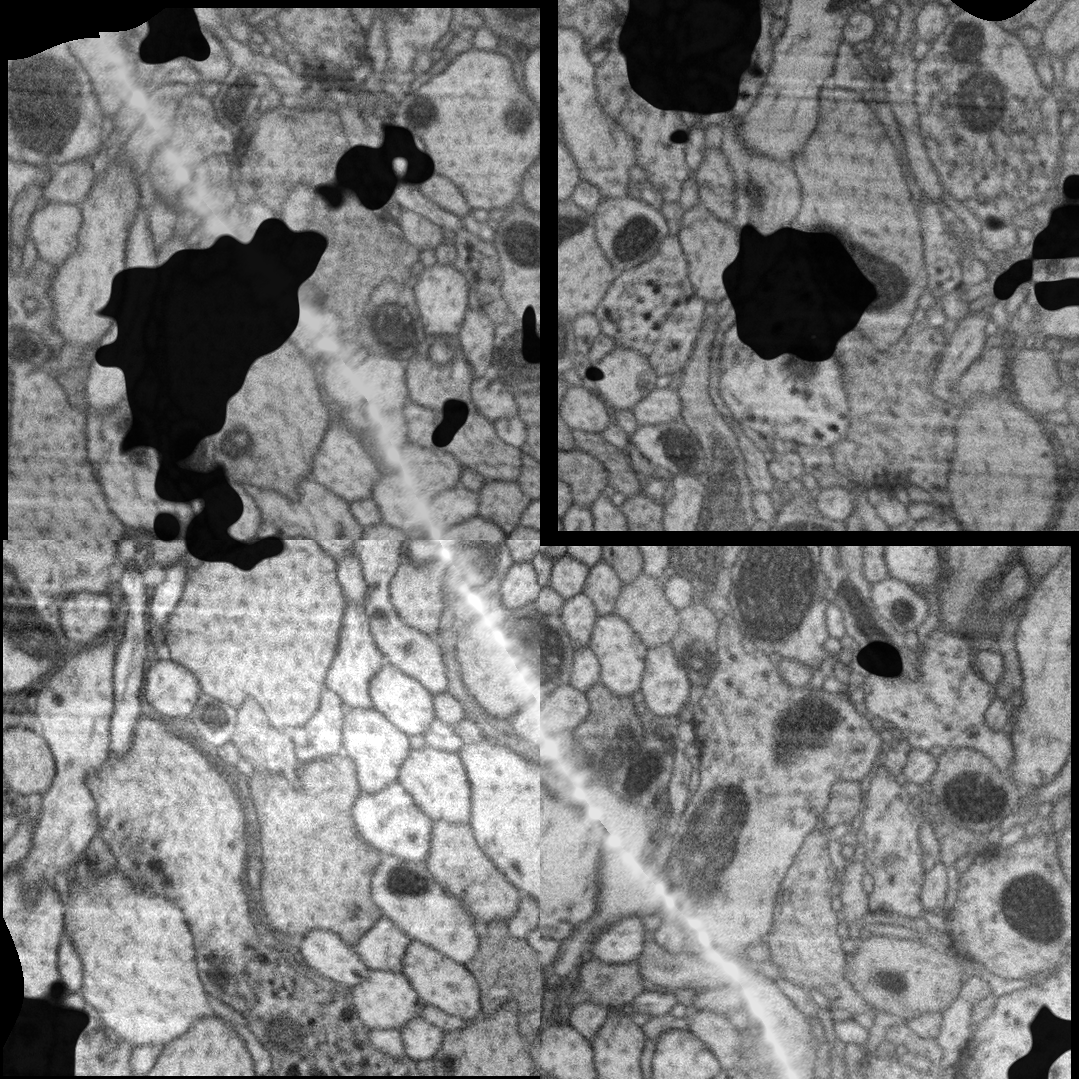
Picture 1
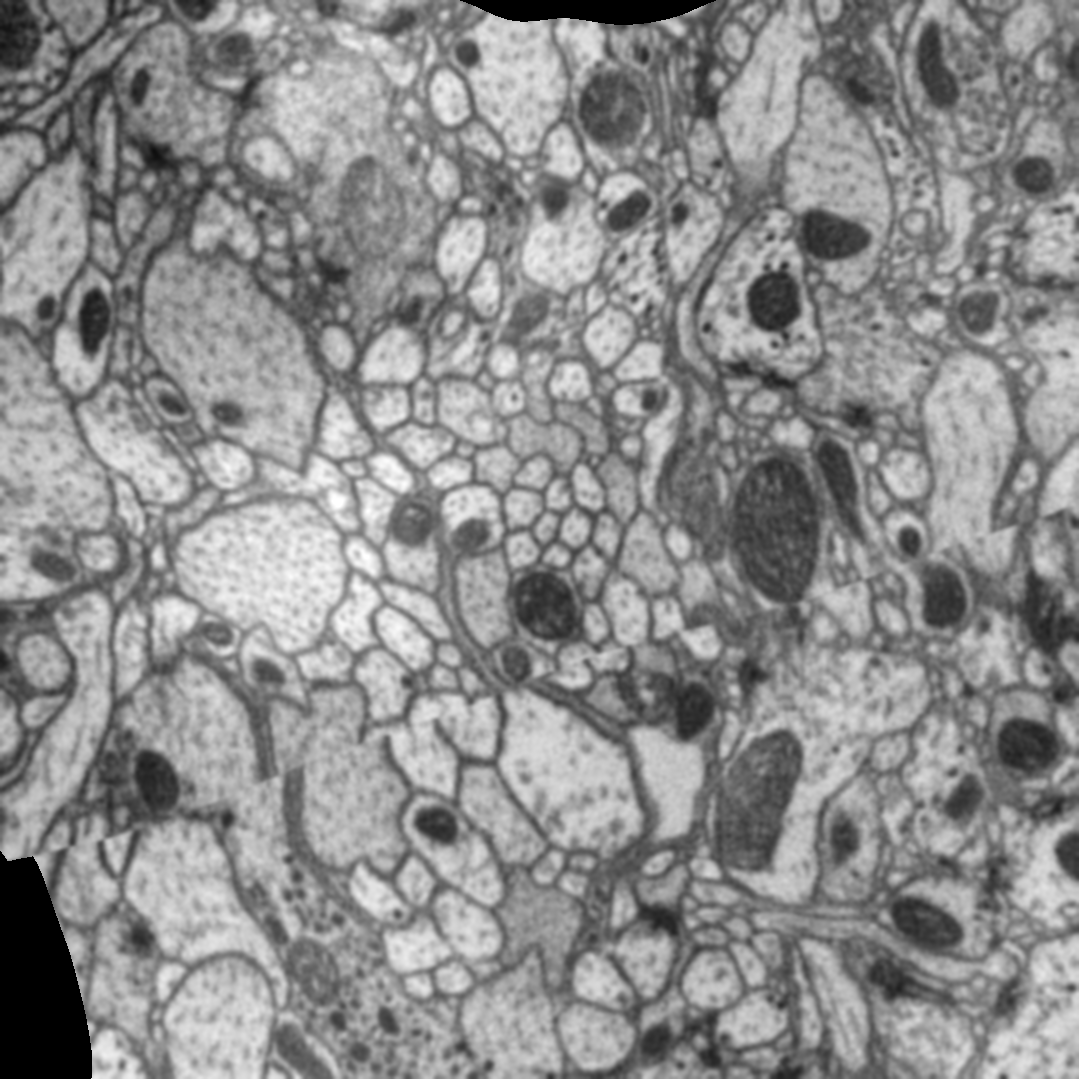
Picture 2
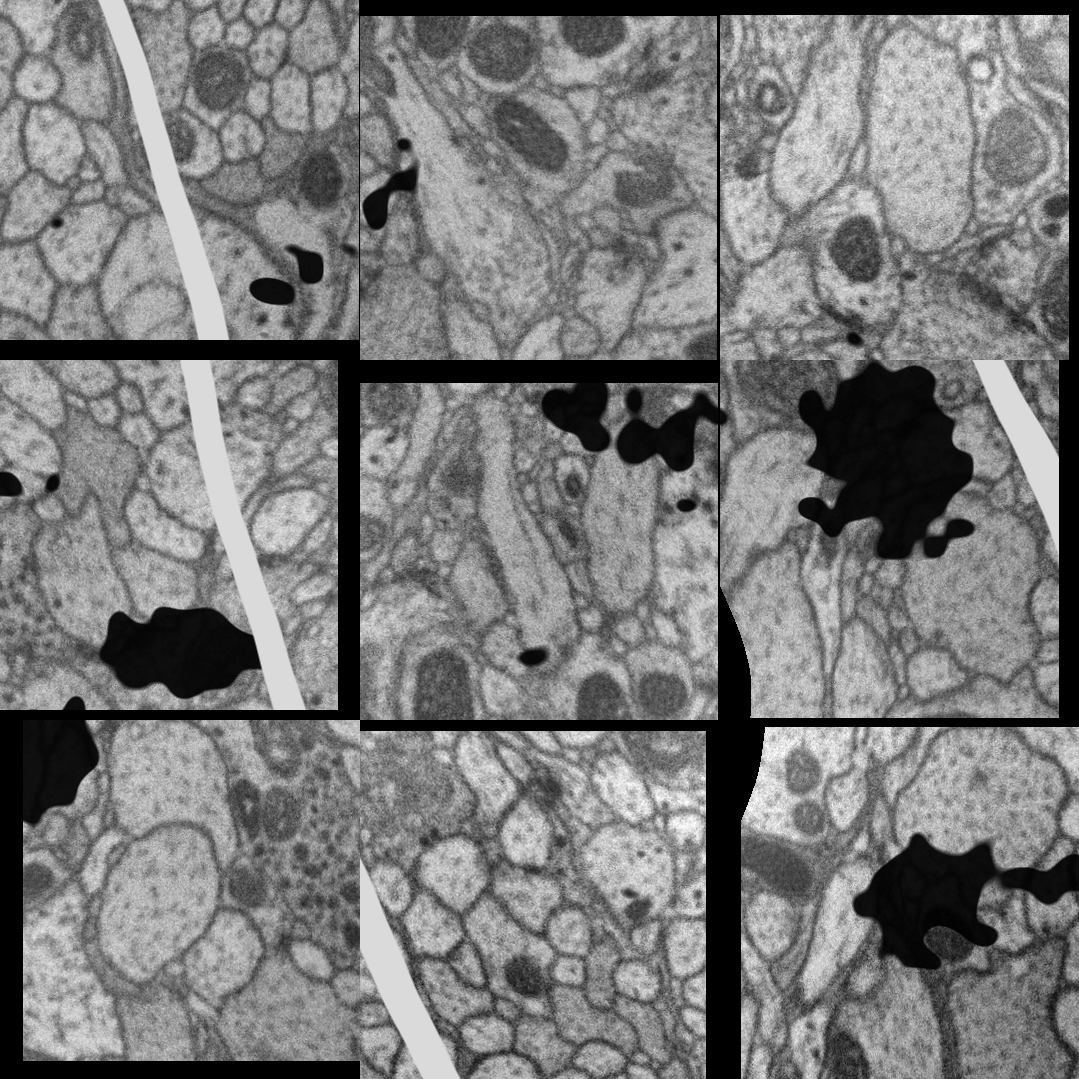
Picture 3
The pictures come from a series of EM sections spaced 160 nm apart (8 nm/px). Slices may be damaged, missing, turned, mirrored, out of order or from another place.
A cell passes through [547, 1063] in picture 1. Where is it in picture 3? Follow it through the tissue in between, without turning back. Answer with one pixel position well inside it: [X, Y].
[149, 525]

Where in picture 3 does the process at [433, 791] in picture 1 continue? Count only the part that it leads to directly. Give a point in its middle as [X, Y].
[77, 241]

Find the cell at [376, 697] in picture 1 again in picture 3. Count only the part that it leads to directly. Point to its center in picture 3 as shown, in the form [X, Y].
[54, 145]

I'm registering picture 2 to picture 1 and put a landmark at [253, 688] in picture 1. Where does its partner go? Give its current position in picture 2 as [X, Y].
[254, 610]

